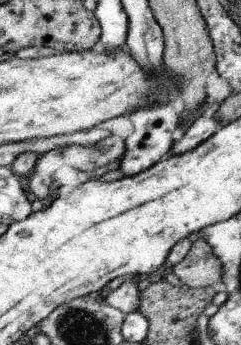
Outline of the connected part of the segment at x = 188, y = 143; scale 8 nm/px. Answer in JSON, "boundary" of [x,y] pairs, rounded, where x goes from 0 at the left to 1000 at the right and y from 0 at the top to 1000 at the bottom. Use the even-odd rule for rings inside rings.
{"boundary":[[[817,339],[797,354],[776,357],[776,374],[751,380],[747,400],[718,406],[714,429],[697,441],[701,452],[763,446],[797,435],[822,414],[855,406],[876,388],[888,388],[921,365],[896,342]]]}

